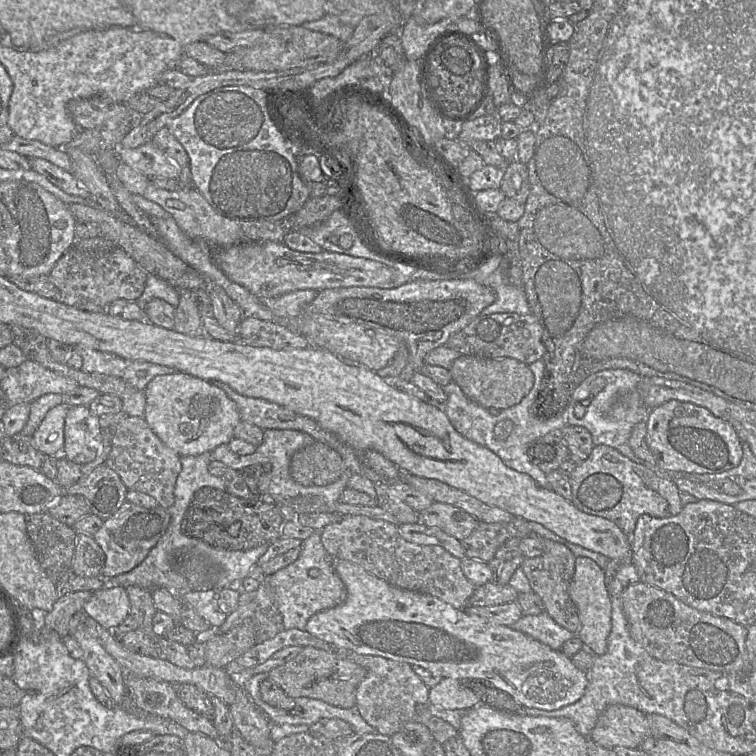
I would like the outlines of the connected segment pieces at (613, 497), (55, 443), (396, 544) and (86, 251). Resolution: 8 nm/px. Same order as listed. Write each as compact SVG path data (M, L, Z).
M594 446L589 457L576 466L569 479L571 502L579 510L614 522L629 537L632 537L641 515L668 518L683 509L681 492L673 481L660 477L646 465L633 462L610 446Z
M60 404L49 410L31 436L33 446L48 456L60 456L64 448L64 428L68 406Z
M346 515L339 521L325 526L321 530L320 536L323 547L333 559L350 561L393 586L429 594L456 609L466 607L468 599L476 588L463 574L461 559L454 557L441 546L418 545L406 541L400 535L398 526L393 523L367 516Z
M100 236L76 241L49 273L59 291L59 302L94 313L107 312L108 306L117 299L136 302L144 291L147 275L123 249Z

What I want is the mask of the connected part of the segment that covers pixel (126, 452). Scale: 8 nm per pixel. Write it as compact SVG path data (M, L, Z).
M128 416L112 430L111 451L105 464L114 470L128 489L146 493L152 496L163 508L170 508L175 501L174 488L181 471L180 457L175 451L167 447L153 432L143 417Z

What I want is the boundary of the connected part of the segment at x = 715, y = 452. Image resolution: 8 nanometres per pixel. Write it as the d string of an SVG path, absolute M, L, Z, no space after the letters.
M670 400L650 410L646 423L647 445L661 469L718 474L737 467L742 460L742 442L735 428L704 407Z

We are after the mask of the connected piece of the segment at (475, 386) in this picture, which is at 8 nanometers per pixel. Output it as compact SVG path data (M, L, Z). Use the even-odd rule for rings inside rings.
M461 355L450 367L452 381L458 384L464 394L485 408L507 409L518 404L531 390L534 375L529 366L509 357L484 358Z

